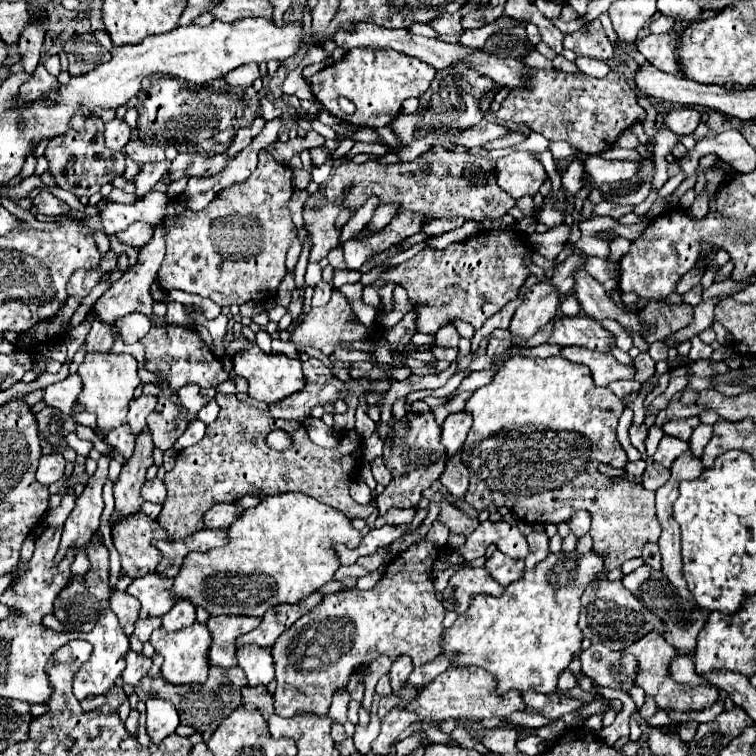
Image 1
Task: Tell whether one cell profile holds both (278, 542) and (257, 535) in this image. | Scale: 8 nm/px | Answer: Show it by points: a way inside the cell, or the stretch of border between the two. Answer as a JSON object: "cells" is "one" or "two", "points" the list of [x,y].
{"cells":"one","points":[[269,535]]}

